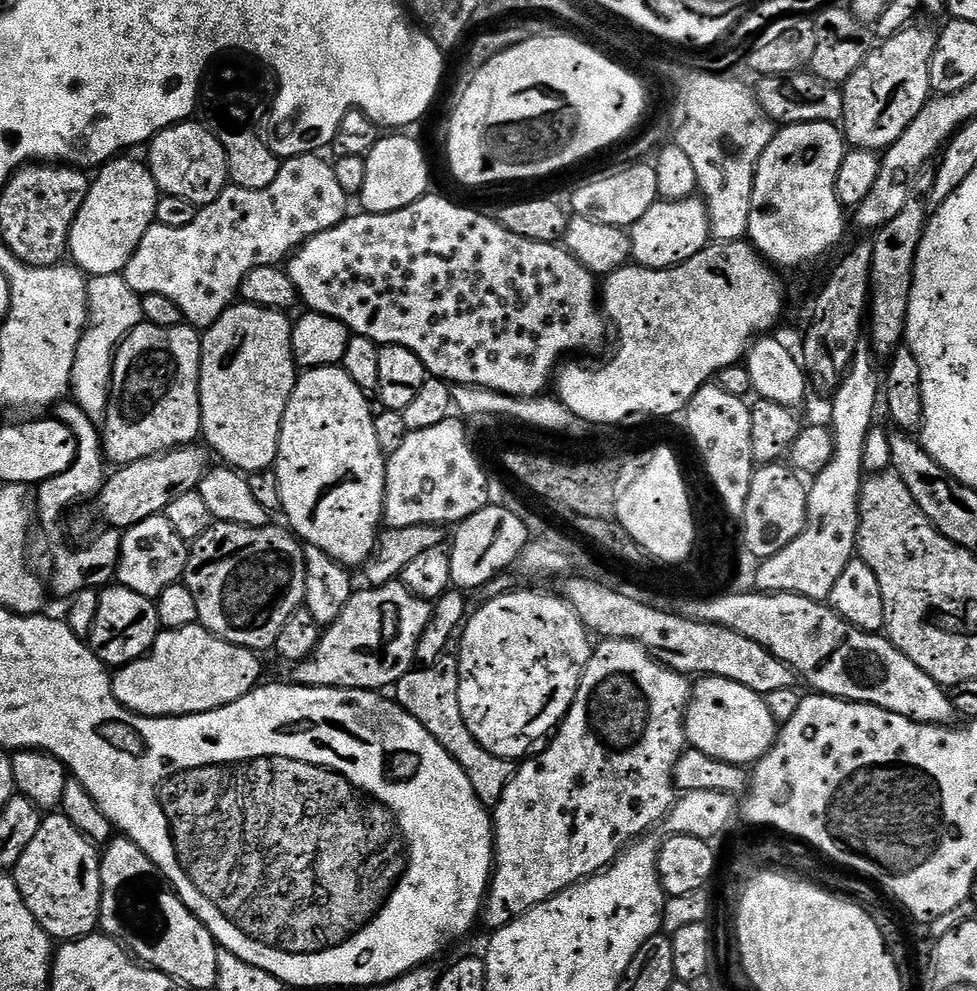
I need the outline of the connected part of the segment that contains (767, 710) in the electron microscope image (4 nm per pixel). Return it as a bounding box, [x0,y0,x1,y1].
[684,676,778,765]

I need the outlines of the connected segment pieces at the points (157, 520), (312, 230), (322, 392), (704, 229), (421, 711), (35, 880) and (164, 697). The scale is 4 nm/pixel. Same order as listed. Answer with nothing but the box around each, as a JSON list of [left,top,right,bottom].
[[116,514,189,600],[122,154,350,330],[274,367,386,570],[632,199,711,268],[394,656,517,809],[14,814,102,942],[111,622,261,716]]

